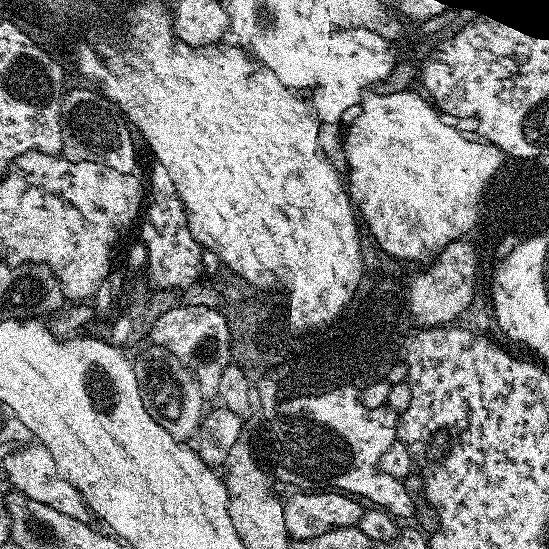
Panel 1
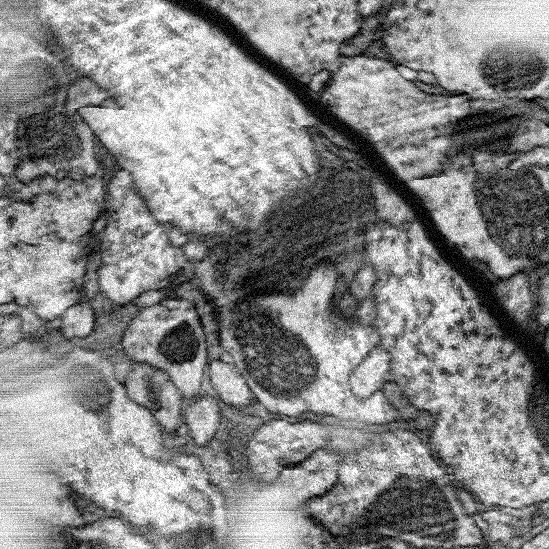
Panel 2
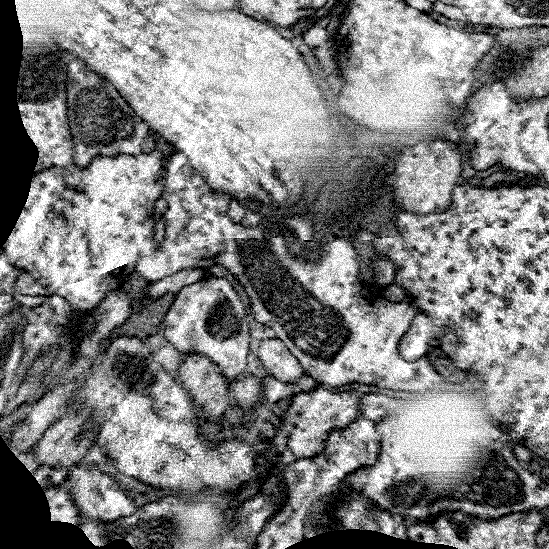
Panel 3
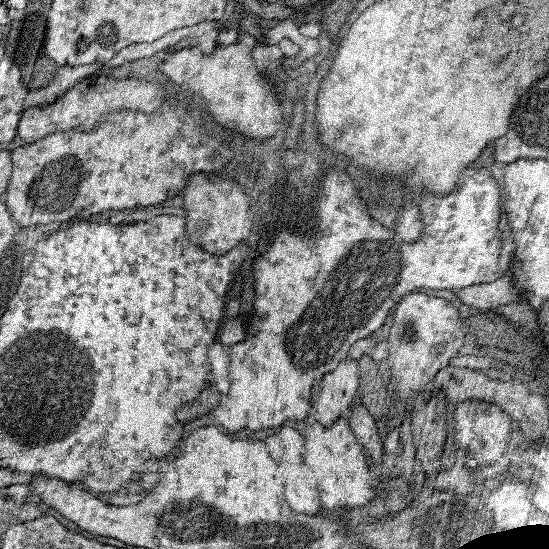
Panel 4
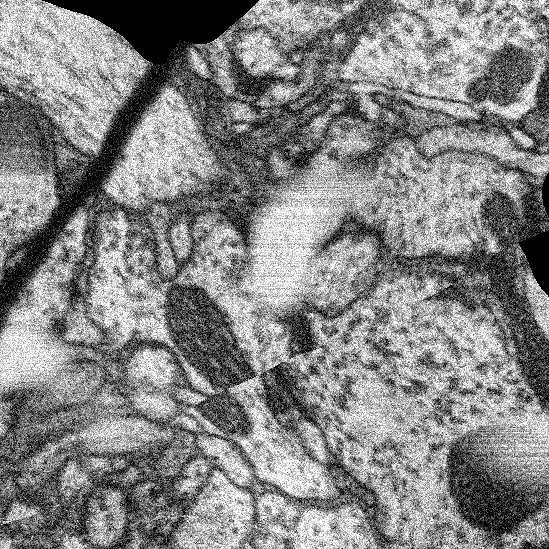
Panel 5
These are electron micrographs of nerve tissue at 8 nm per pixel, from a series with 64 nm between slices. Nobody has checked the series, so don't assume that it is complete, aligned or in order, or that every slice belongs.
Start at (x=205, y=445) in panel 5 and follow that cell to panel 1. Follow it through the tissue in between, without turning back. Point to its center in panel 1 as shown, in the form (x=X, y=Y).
(x=233, y=386)

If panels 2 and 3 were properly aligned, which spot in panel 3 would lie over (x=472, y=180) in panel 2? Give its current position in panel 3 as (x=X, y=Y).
(x=545, y=117)

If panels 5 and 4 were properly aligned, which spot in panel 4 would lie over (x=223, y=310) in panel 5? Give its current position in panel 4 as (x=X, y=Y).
(x=336, y=255)

